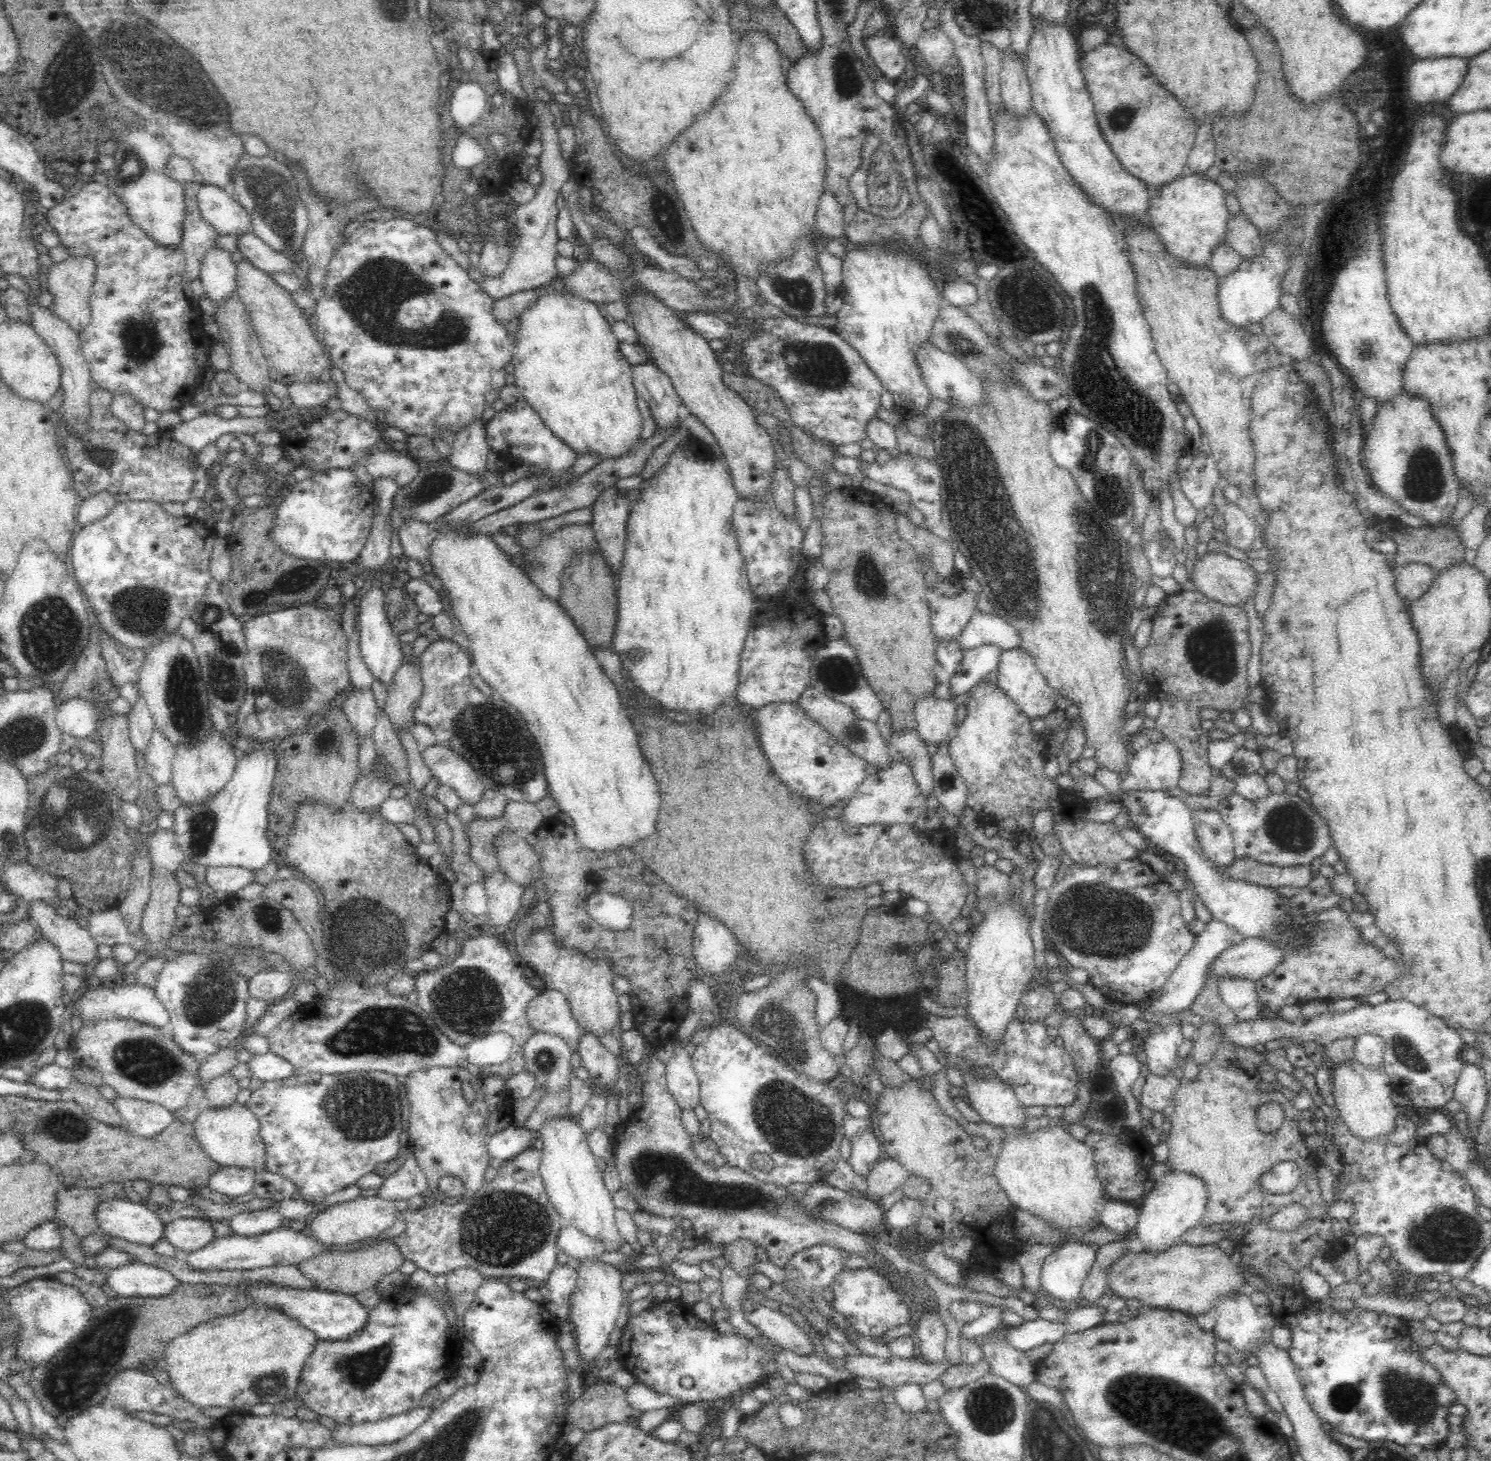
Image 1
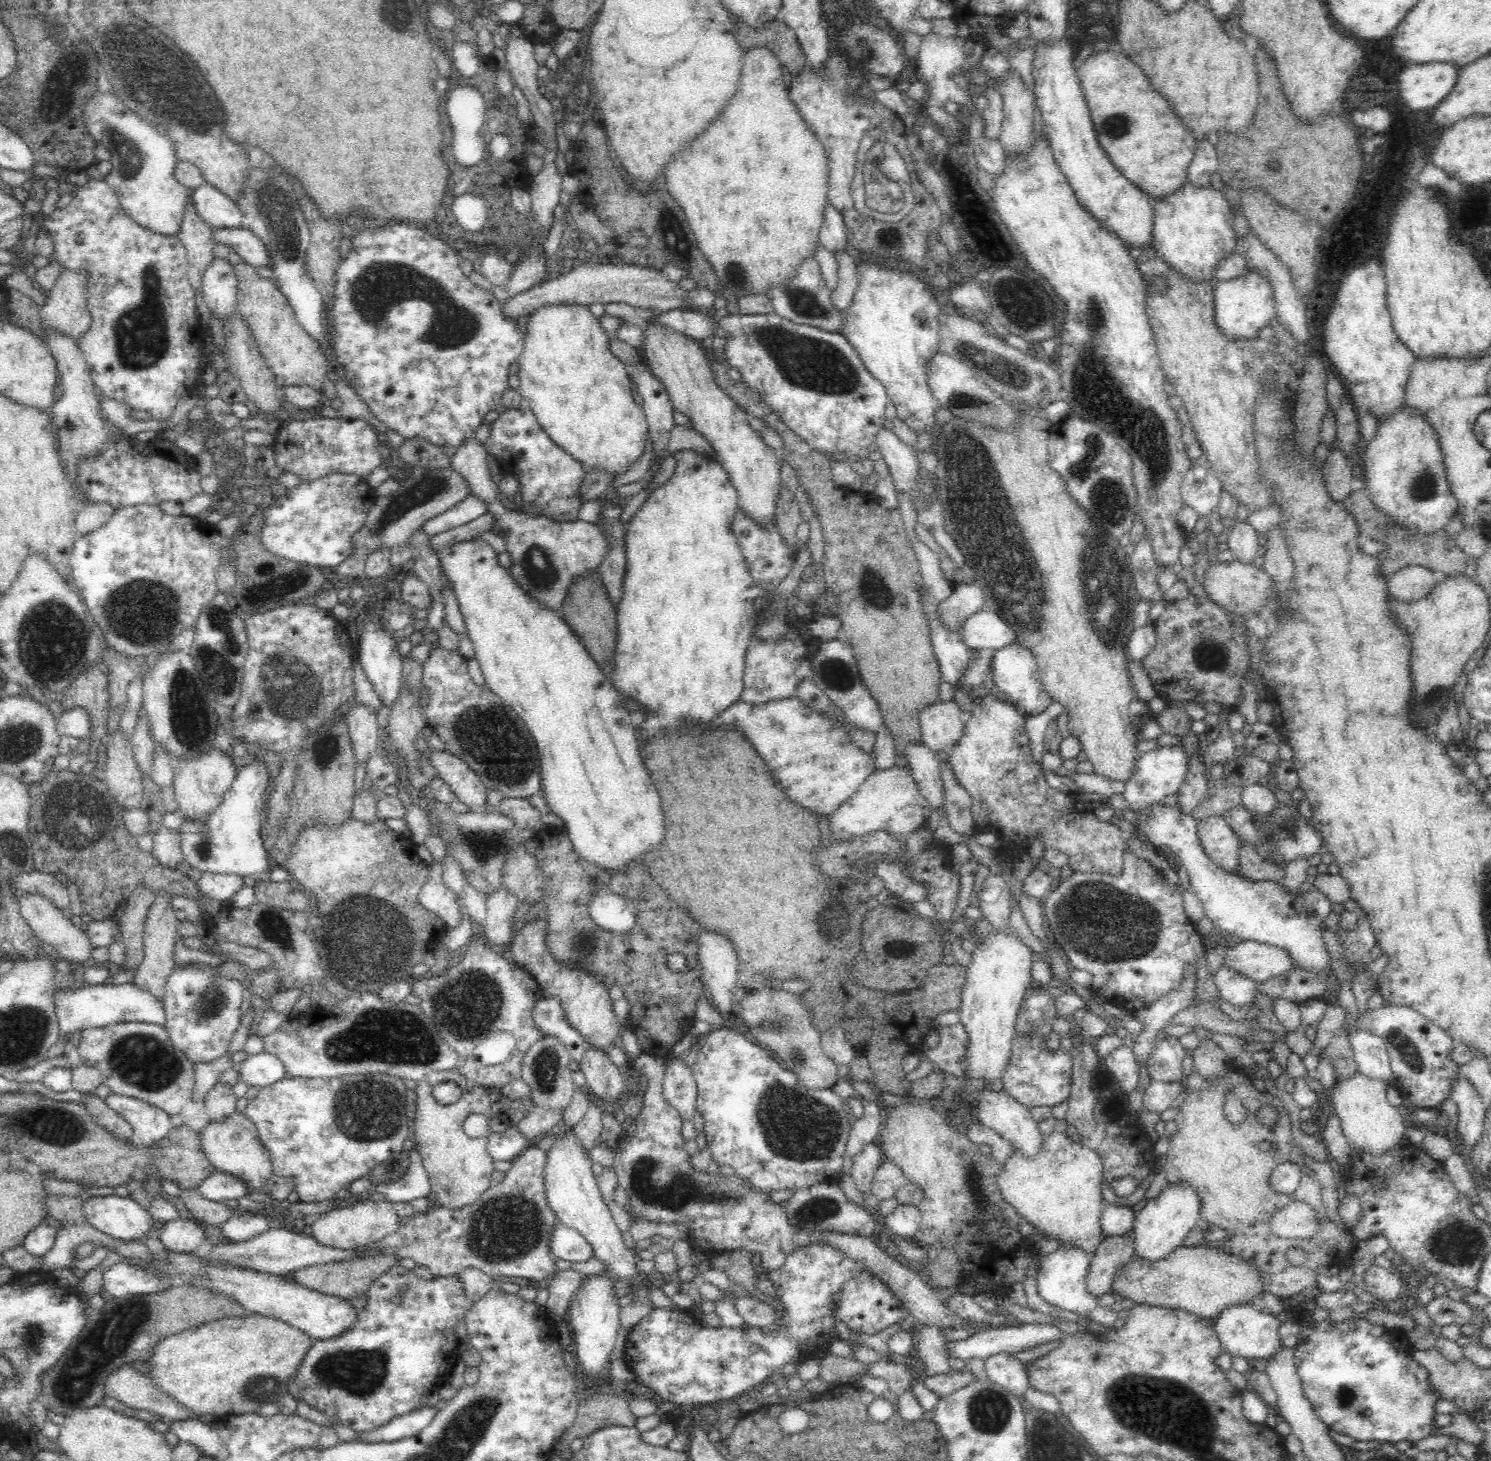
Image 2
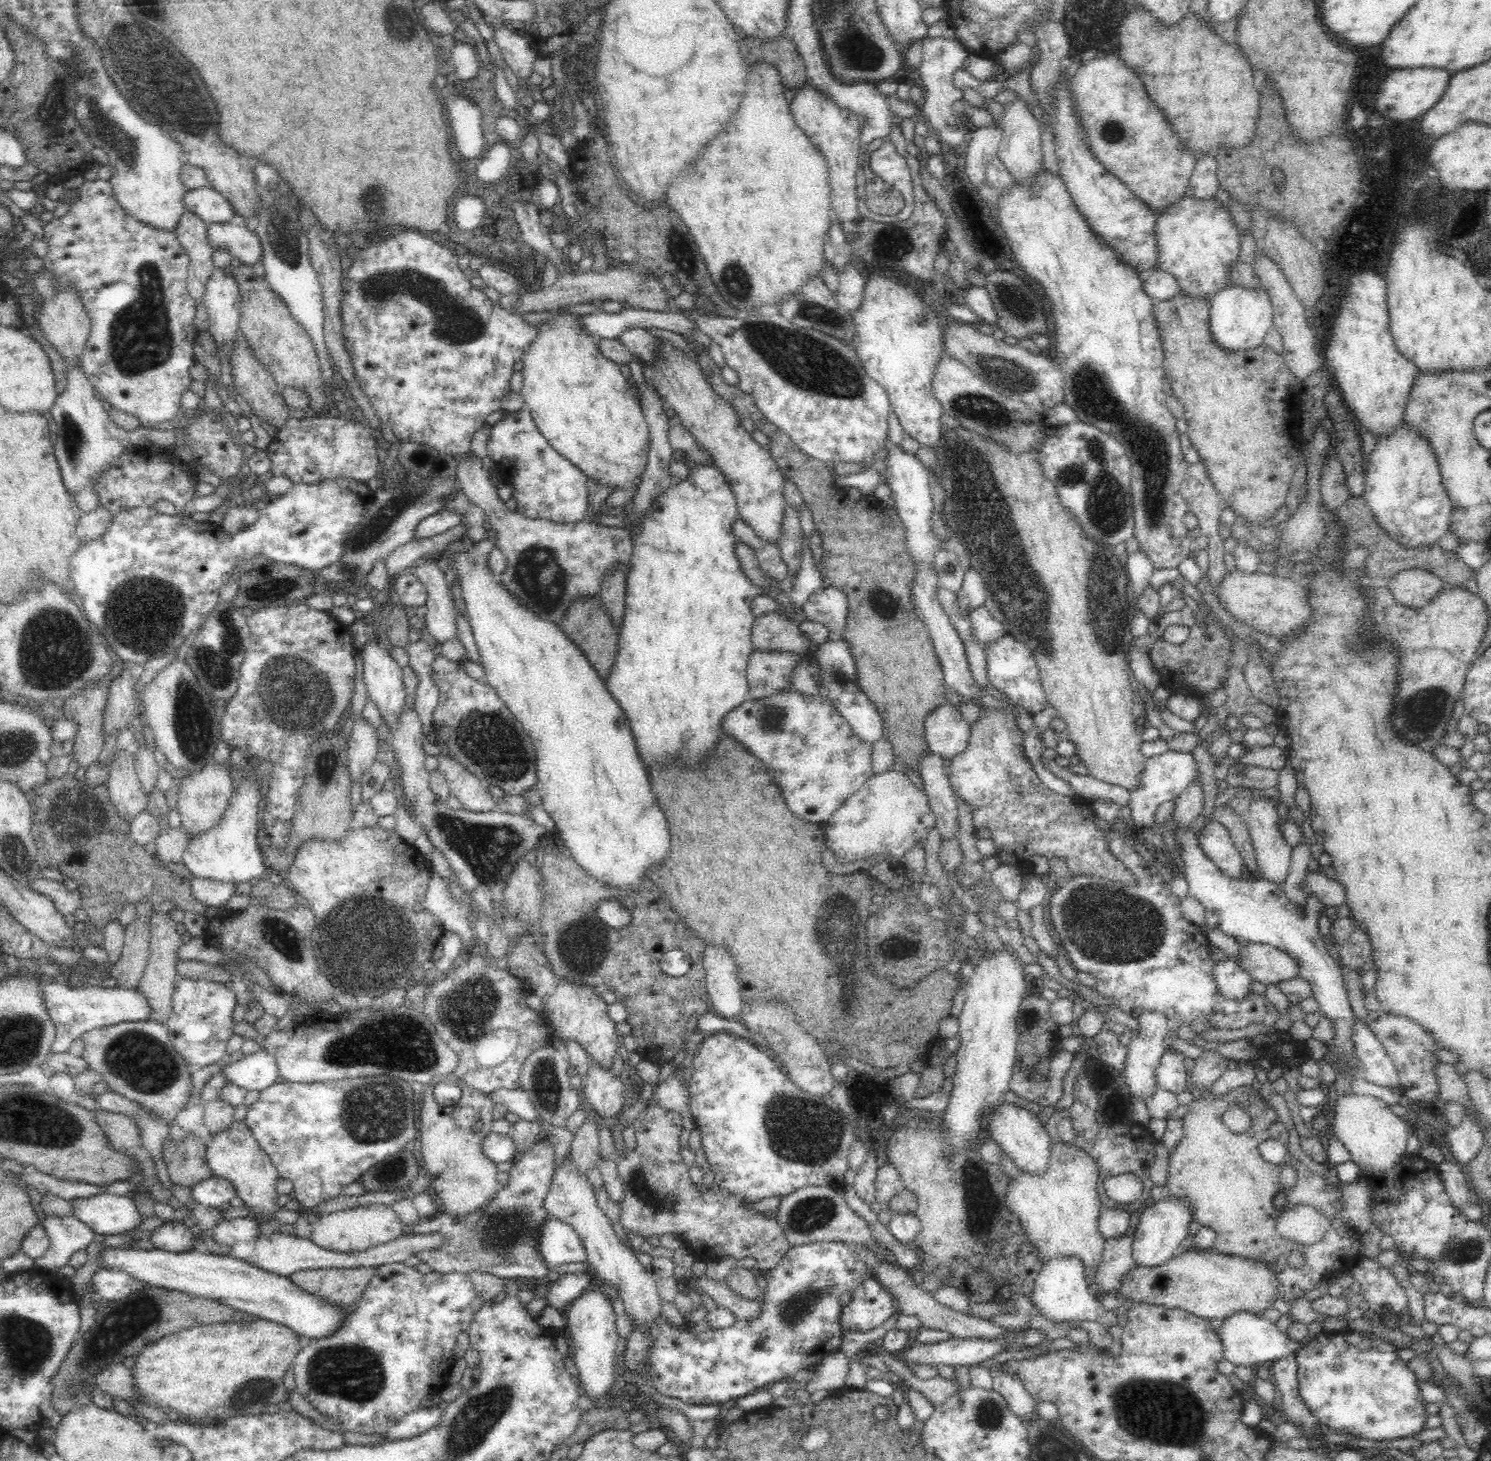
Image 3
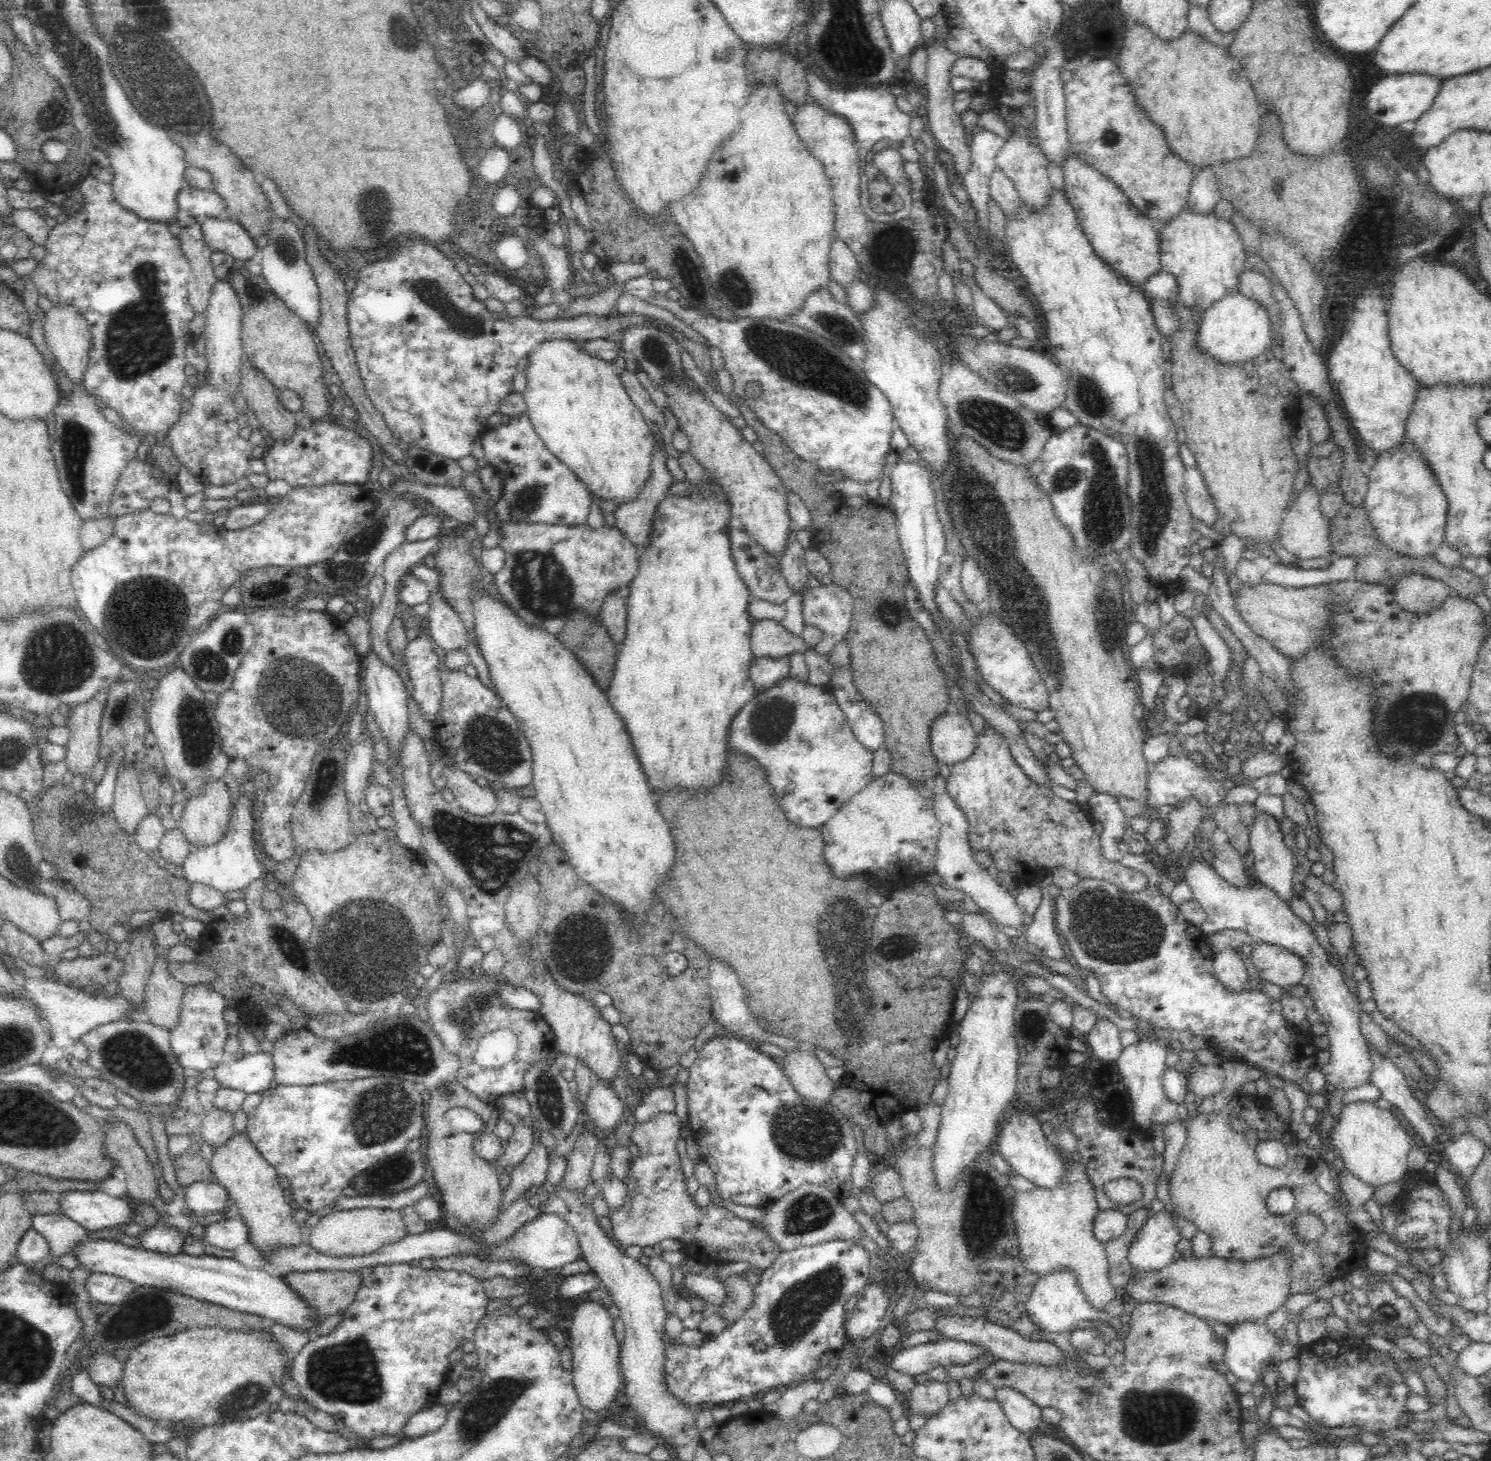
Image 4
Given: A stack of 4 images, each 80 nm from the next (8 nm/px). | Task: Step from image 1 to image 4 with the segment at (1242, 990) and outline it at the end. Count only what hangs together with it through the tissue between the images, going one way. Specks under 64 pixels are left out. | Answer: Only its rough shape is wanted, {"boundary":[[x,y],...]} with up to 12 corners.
{"boundary":[[1240,949],[1213,957],[1216,978],[1232,992],[1248,985]]}

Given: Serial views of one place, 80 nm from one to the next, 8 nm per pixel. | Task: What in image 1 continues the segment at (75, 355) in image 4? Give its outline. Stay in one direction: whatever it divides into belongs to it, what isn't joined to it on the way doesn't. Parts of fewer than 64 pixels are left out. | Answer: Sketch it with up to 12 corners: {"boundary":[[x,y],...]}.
{"boundary":[[92,257],[53,263],[52,315],[79,334],[90,324]]}

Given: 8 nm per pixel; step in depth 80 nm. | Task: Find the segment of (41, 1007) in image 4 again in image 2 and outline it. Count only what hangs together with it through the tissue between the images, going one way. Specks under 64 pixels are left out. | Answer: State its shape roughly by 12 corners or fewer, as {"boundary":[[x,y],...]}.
{"boundary":[[133,982],[54,988],[59,1040],[120,1022],[165,1024],[163,1003]]}

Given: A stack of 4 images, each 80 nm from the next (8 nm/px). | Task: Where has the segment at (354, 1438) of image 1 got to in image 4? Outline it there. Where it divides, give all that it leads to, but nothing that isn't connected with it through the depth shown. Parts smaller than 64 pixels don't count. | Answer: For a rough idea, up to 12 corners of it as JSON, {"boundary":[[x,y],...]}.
{"boundary":[[432,1402],[407,1421],[402,1437],[414,1439],[446,1424],[449,1408]]}

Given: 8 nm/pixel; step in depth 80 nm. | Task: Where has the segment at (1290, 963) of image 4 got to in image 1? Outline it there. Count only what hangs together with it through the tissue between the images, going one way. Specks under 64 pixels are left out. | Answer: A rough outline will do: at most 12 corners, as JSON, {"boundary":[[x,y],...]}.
{"boundary":[[1246,938],[1213,962],[1216,979],[1257,981],[1284,964],[1272,940]]}

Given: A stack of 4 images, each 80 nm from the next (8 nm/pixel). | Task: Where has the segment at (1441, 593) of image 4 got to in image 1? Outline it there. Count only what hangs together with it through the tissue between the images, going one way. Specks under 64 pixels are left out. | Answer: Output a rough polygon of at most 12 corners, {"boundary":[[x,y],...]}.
{"boundary":[[1426,564],[1394,568],[1394,589],[1405,601],[1426,594],[1438,572]]}

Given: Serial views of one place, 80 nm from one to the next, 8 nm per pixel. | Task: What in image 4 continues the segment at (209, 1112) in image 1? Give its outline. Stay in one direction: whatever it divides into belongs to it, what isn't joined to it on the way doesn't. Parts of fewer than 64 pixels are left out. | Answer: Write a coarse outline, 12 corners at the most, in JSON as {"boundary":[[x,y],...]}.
{"boundary":[[248,1135],[213,1152],[211,1171],[234,1200],[264,1260],[307,1230],[288,1191]]}

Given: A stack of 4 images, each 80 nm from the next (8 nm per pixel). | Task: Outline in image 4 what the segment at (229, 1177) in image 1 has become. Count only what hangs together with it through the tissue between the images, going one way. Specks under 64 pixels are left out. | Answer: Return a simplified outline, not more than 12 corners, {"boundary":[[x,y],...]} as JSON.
{"boundary":[[206,1181],[185,1187],[190,1214],[220,1213],[229,1198],[220,1185]]}

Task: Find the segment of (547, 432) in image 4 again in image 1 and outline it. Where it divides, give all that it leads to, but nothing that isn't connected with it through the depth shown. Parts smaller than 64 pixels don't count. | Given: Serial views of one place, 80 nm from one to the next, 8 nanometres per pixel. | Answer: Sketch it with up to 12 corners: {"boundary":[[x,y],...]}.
{"boundary":[[544,291],[515,385],[578,456],[632,452],[632,366],[601,305]]}

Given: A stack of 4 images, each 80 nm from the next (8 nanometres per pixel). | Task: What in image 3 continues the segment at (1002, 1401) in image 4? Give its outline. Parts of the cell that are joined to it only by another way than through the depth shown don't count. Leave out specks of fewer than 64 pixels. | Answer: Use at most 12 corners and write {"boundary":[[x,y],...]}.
{"boundary":[[994,1366],[993,1390],[1023,1423],[1038,1416],[1036,1402],[1016,1376]]}

